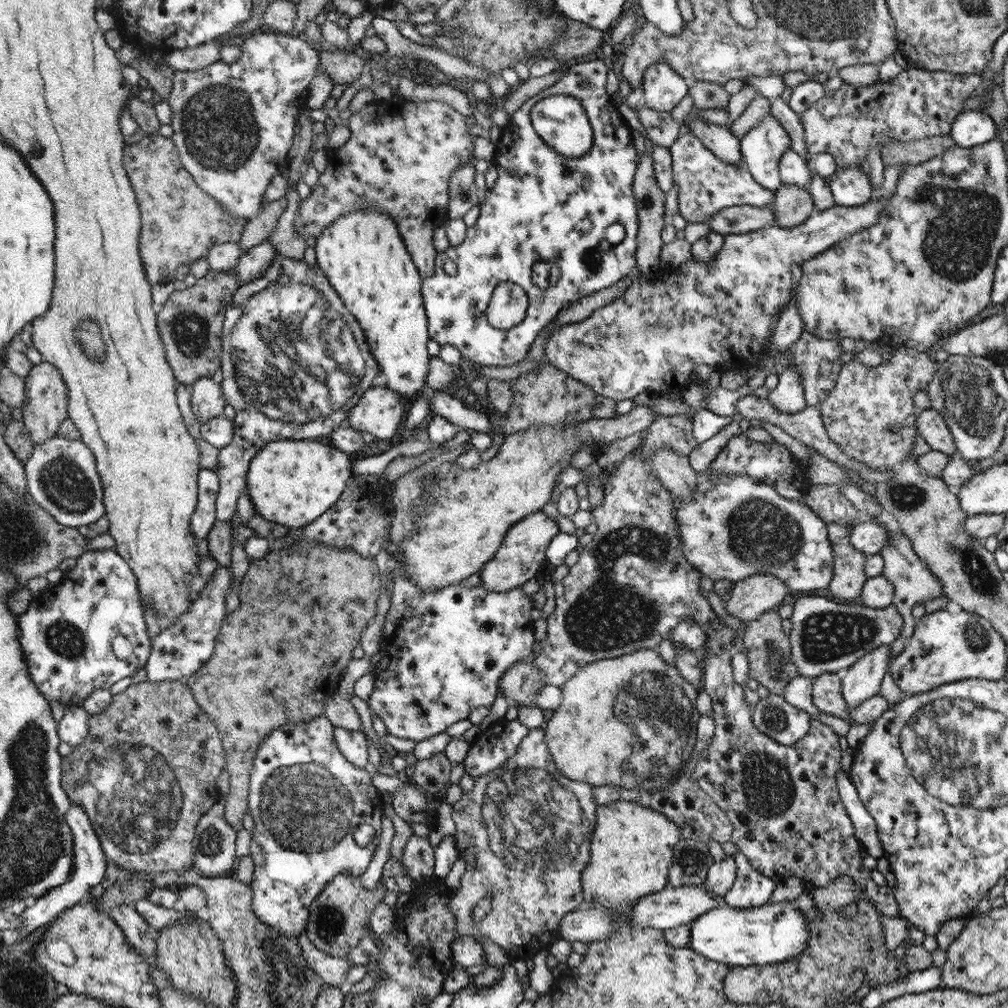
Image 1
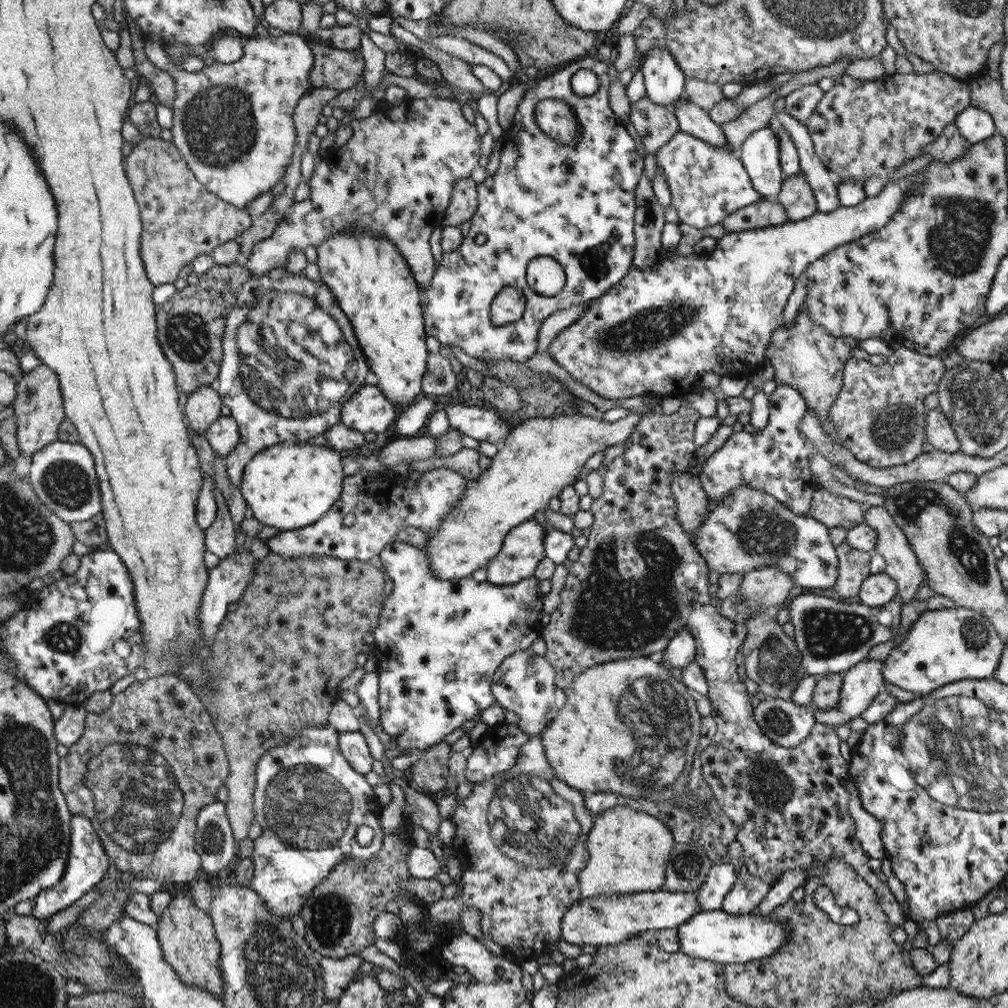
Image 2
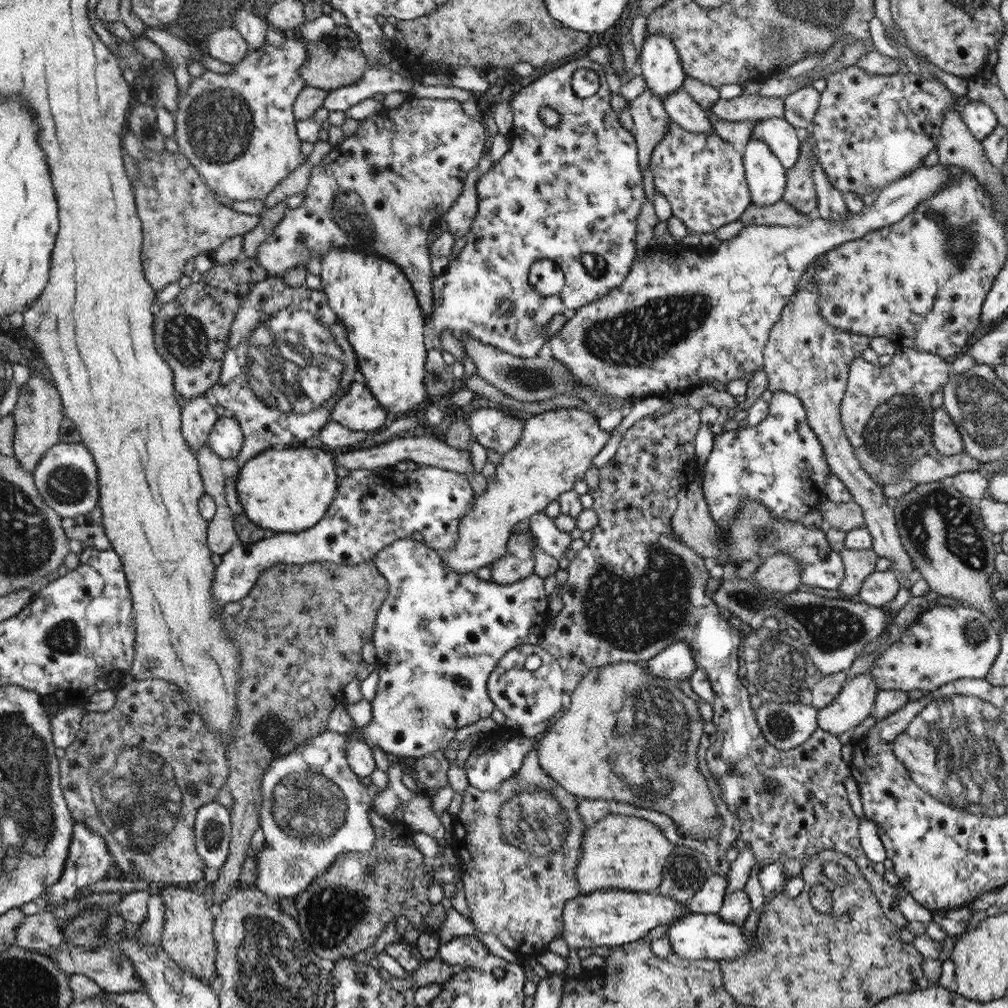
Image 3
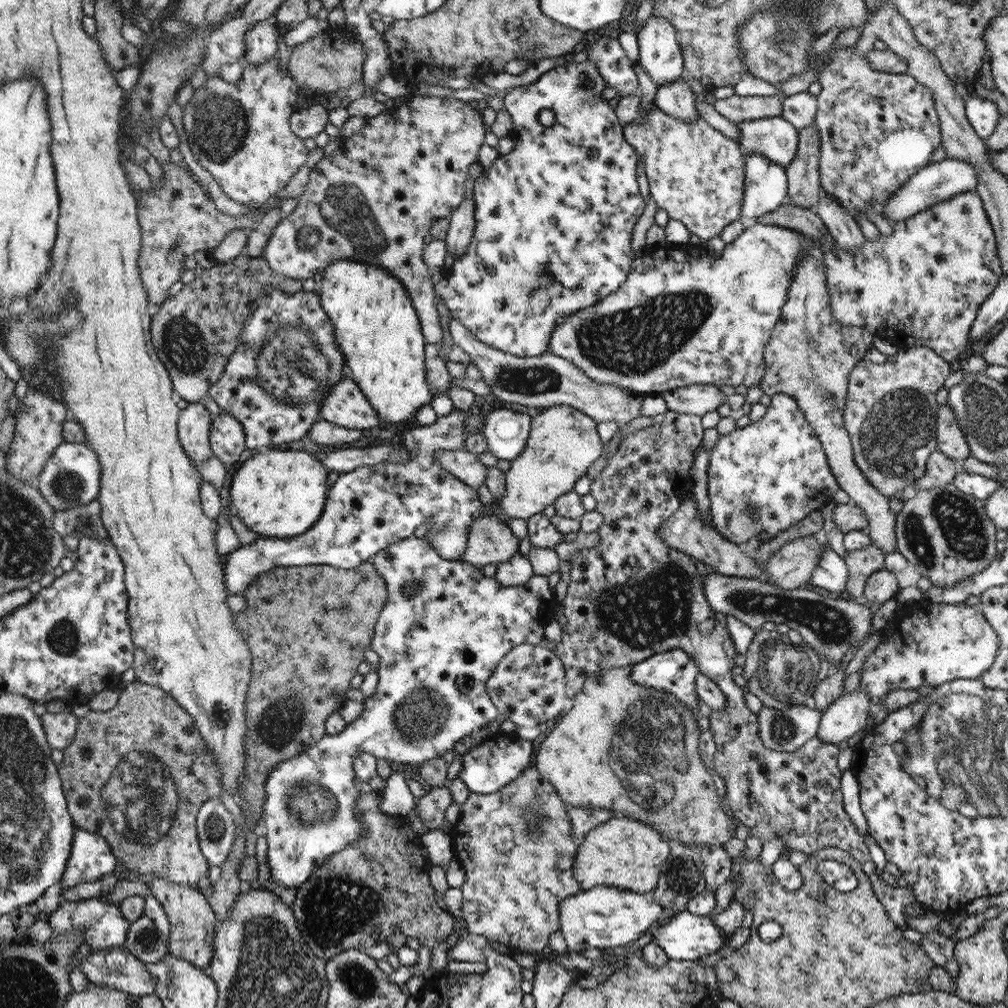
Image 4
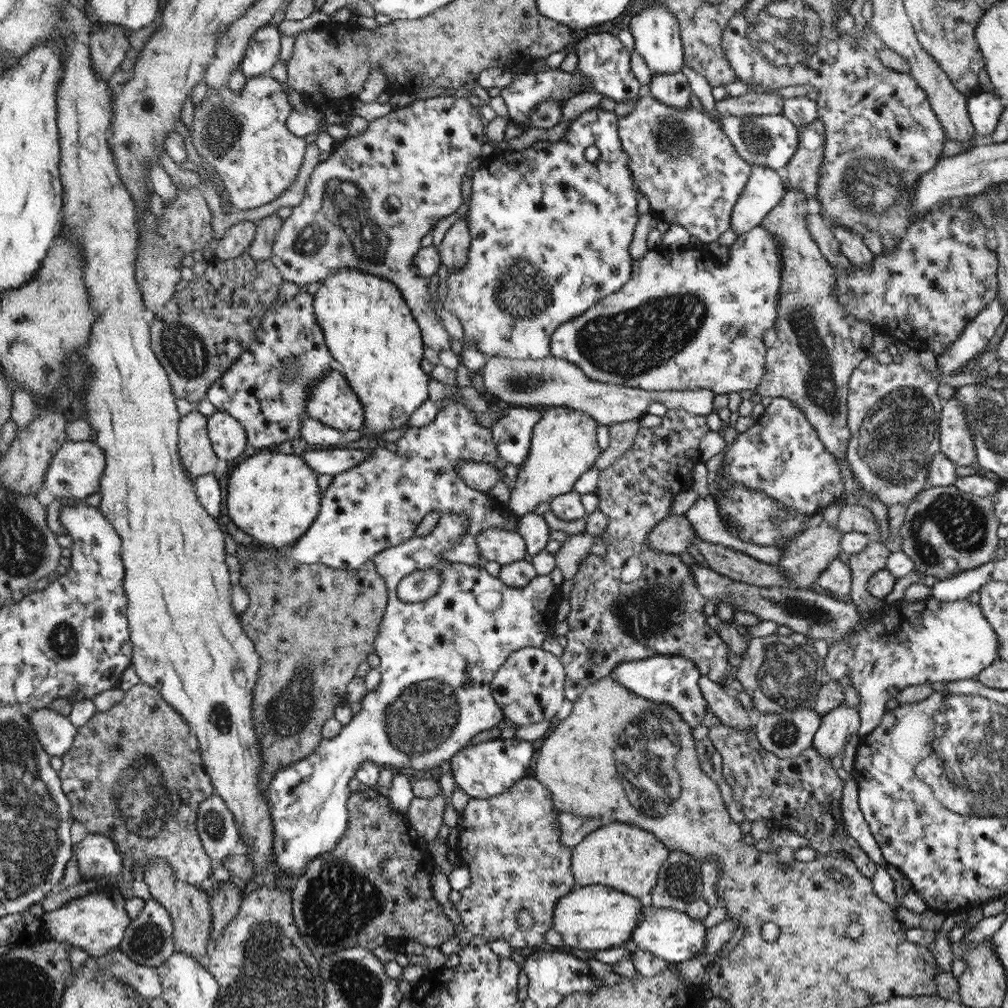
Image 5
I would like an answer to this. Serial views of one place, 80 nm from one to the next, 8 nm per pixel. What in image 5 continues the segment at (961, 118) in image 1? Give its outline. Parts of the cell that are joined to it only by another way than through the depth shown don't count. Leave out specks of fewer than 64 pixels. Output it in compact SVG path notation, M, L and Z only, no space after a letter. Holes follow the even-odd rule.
M977 92L967 99L967 109L975 134L989 139L1000 122L1004 106L995 92Z

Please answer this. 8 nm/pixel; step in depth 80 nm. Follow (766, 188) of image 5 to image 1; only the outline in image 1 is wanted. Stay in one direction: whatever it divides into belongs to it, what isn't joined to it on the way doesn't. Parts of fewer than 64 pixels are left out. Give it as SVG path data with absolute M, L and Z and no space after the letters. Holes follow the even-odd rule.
M771 114L764 118L763 122L756 126L756 128L752 128L750 132L747 132L740 138L740 151L742 151L741 159L743 160L743 165L768 190L777 191L783 185L780 178L779 164L782 156L788 150L792 150L789 132Z

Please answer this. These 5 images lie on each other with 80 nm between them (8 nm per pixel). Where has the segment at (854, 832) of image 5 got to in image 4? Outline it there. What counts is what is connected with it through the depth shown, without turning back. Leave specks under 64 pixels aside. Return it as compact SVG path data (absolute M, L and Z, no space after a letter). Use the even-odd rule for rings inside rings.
M852 768L846 769L840 777L840 791L842 791L842 803L844 811L850 817L850 821L863 837L868 836L868 824L860 806L860 787Z

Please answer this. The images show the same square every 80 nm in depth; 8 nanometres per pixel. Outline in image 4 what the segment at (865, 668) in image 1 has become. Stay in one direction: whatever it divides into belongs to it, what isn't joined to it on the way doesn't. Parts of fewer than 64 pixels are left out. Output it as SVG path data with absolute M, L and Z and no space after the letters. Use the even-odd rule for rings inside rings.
M861 686L855 692L844 692L826 710L821 711L817 737L822 742L833 744L848 740L866 726L869 704L869 696Z

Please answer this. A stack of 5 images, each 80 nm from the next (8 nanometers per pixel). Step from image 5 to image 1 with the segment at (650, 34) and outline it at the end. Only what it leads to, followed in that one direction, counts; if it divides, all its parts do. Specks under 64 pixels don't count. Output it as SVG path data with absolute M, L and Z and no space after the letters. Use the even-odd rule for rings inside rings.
M666 61L647 68L643 76L645 104L661 113L670 113L674 106L688 94L682 78Z

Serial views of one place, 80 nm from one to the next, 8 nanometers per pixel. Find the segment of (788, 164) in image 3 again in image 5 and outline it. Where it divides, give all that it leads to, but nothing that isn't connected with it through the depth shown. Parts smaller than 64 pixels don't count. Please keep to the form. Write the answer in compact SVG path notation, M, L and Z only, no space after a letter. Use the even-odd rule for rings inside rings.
M713 110L719 125L730 137L738 150L740 157L748 161L749 165L767 166L772 170L784 172L789 160L794 156L799 146L799 127L784 115L725 115Z

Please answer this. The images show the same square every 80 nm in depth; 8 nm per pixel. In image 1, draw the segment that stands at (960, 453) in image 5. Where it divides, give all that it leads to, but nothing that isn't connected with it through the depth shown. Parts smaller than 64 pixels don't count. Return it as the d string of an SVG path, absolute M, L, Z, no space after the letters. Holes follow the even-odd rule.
M930 408L918 412L916 428L919 435L931 446L932 451L940 451L947 455L957 452L953 435L936 410Z

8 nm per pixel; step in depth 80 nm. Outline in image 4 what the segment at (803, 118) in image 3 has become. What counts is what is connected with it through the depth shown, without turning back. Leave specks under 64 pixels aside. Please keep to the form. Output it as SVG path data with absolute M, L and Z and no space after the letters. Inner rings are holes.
M808 90L783 98L782 116L798 130L814 123L816 115L817 97L811 95Z

